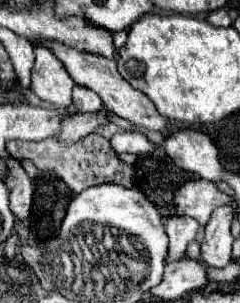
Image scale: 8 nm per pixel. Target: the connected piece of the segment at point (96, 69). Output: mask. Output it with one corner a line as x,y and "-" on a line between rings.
38,39
38,43
34,45
40,45
40,47
46,47
50,49
60,61
62,65
66,67
68,75
74,79
76,85
82,85
82,87
88,87
92,91
96,91
102,101
104,101
104,107
112,113
116,113
118,117
122,119
128,119
130,123
134,125
140,125
140,127
146,127
146,129
154,129
154,131
162,131
168,123
166,117
162,117
154,103
138,89
134,89
116,69
116,61
114,59
106,59
106,57
100,57
100,55
94,55
94,53
88,53
88,51
74,51
72,47
66,47
62,43
50,43
48,39

